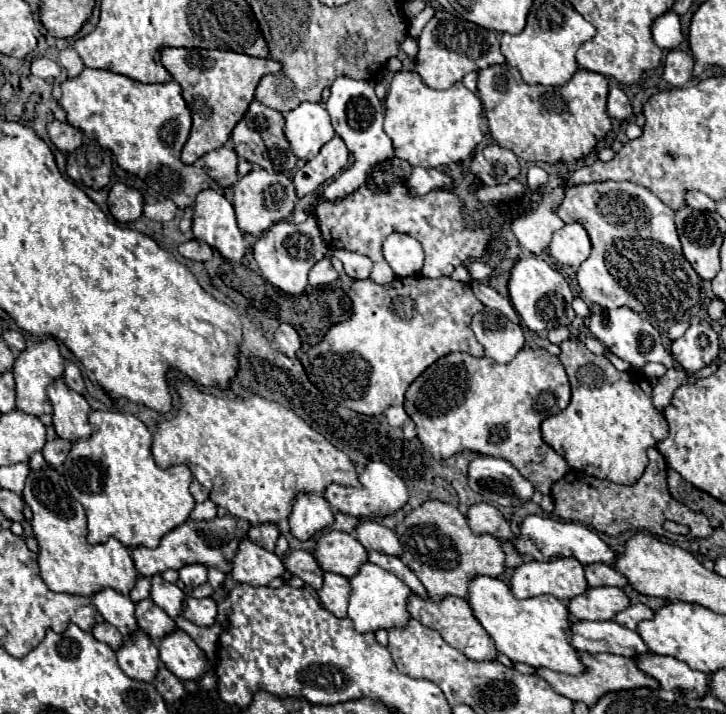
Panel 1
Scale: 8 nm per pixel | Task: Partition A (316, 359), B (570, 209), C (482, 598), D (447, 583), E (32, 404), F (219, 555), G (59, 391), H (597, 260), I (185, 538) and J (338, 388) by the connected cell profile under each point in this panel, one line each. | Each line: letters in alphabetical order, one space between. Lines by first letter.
A J
B H
C
D
E
F I
G

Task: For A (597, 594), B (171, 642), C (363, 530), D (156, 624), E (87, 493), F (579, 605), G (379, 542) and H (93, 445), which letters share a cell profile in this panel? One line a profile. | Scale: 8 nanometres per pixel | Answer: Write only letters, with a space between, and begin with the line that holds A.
A F
B
C G
D
E H

